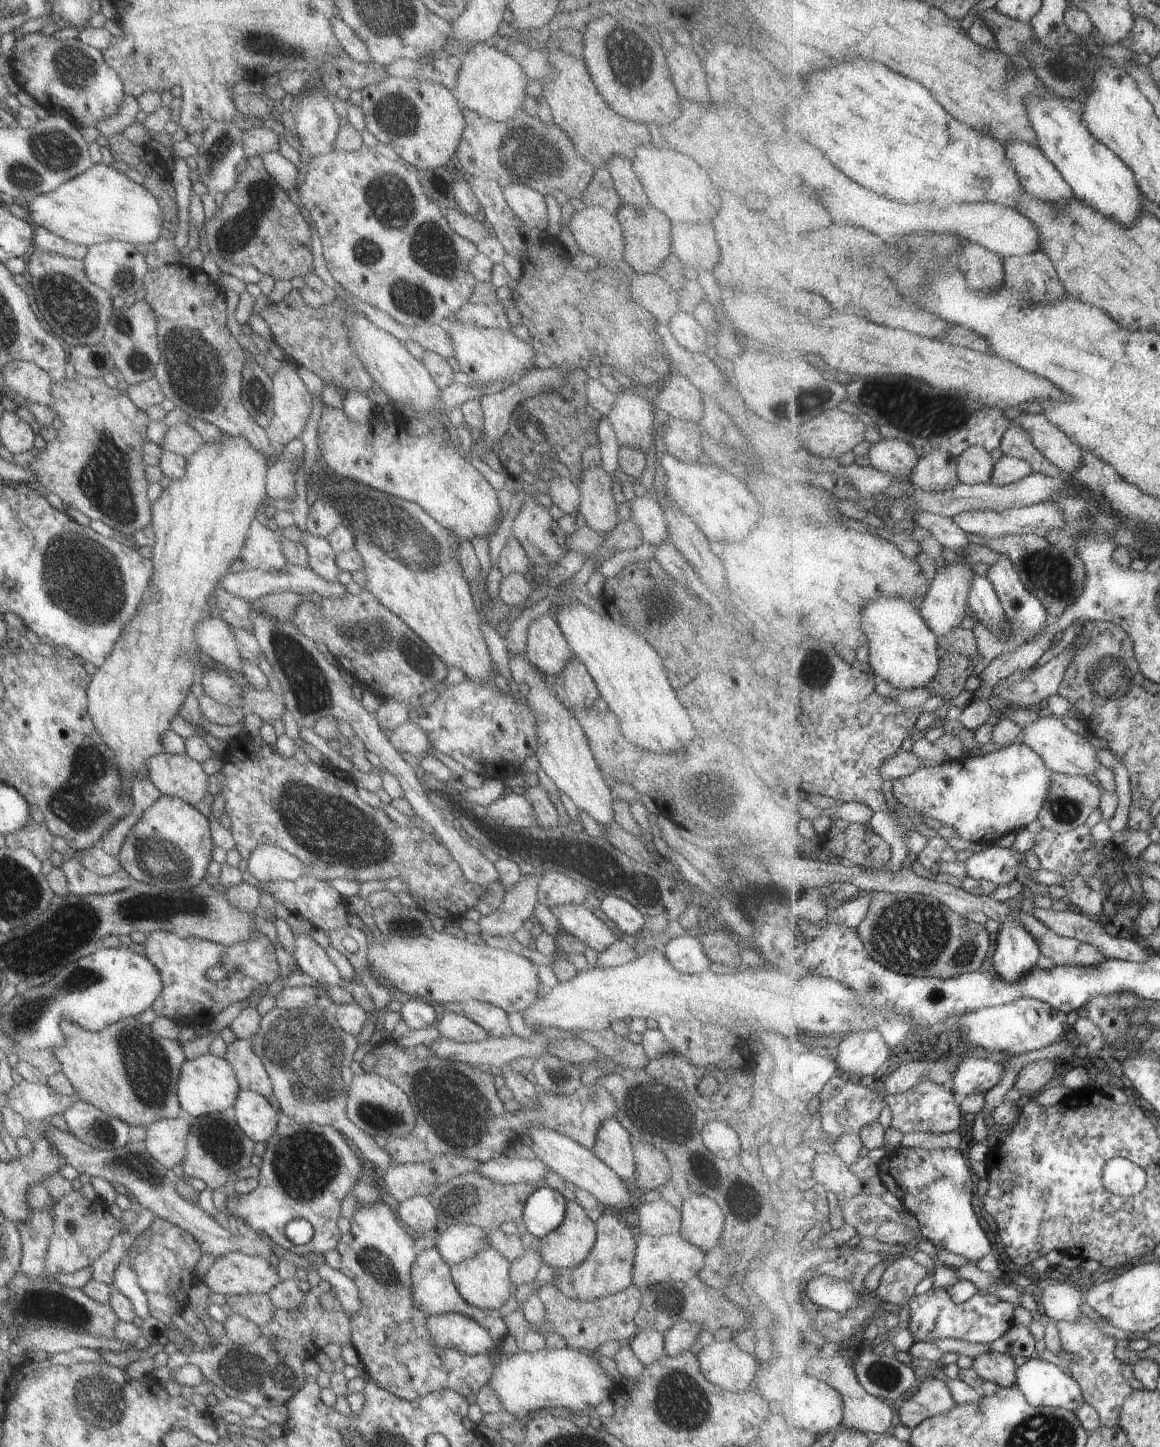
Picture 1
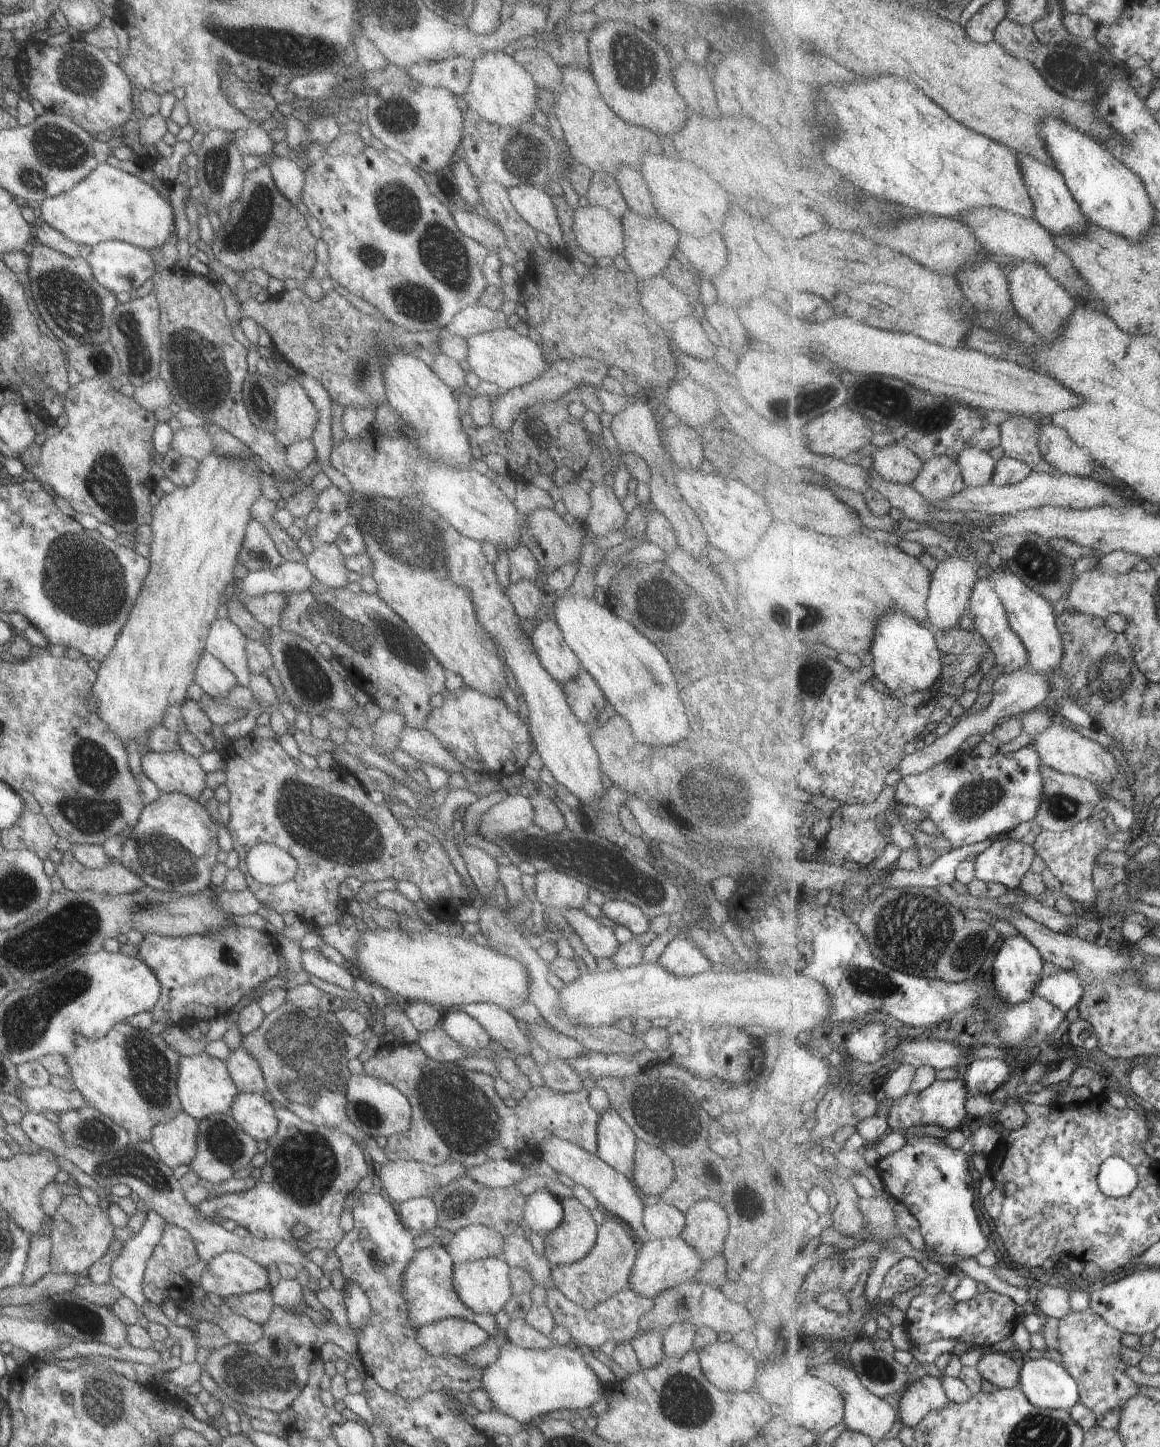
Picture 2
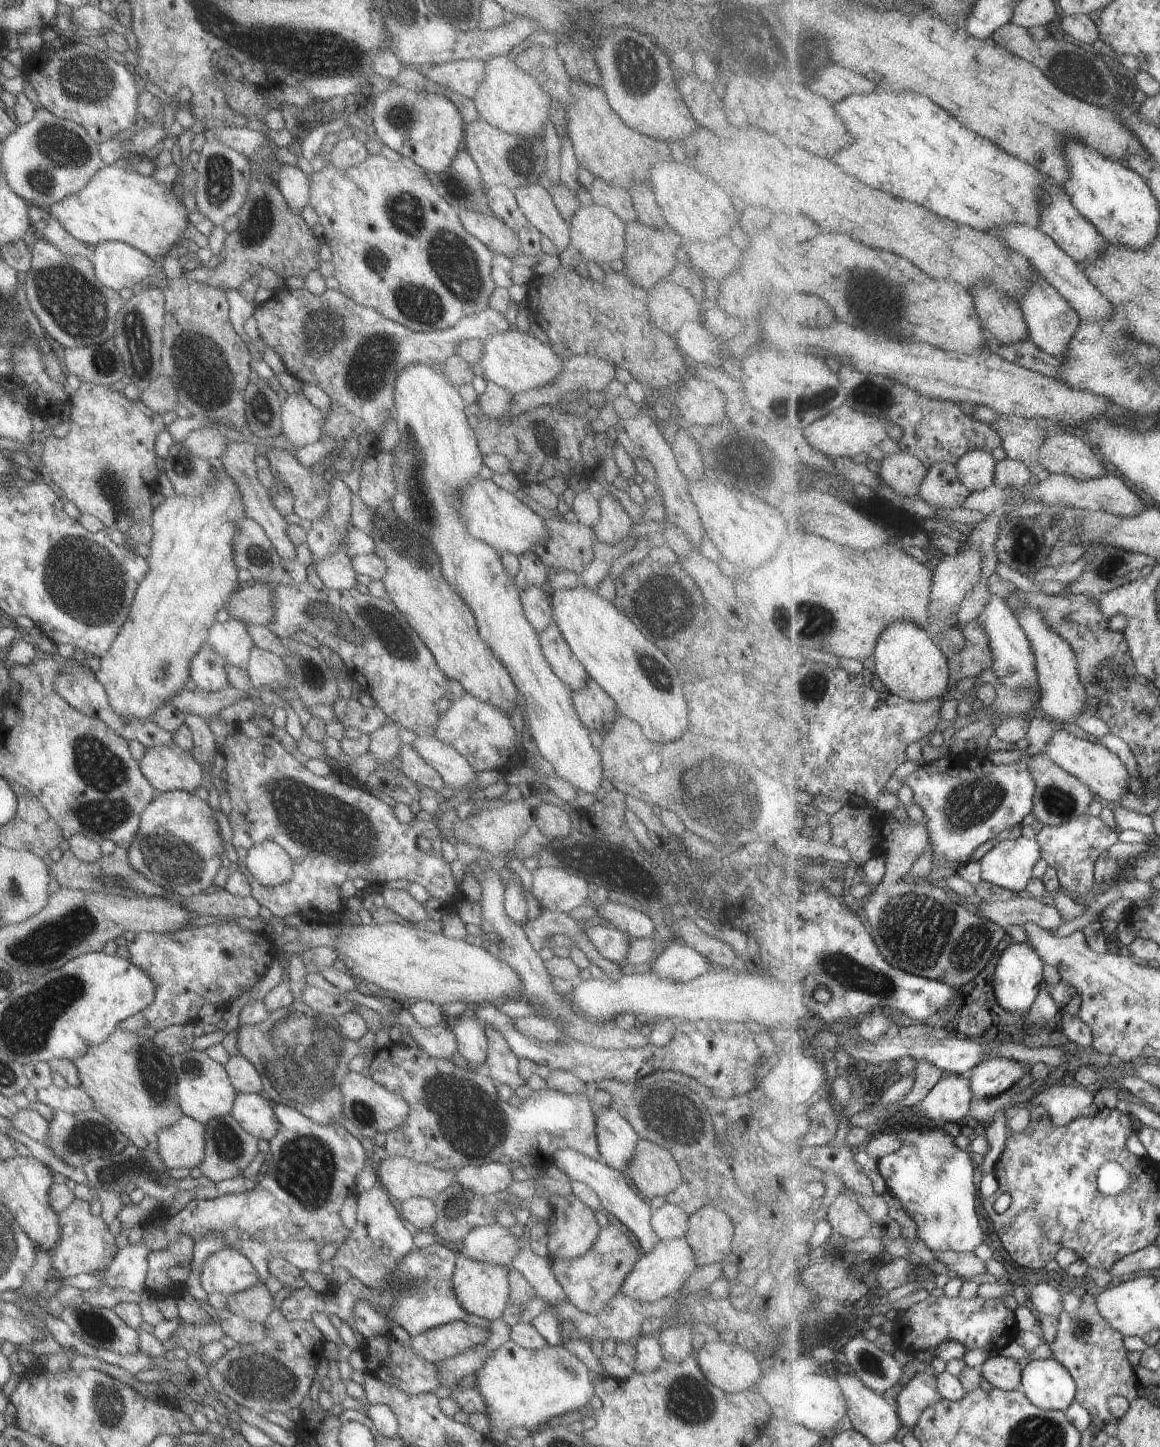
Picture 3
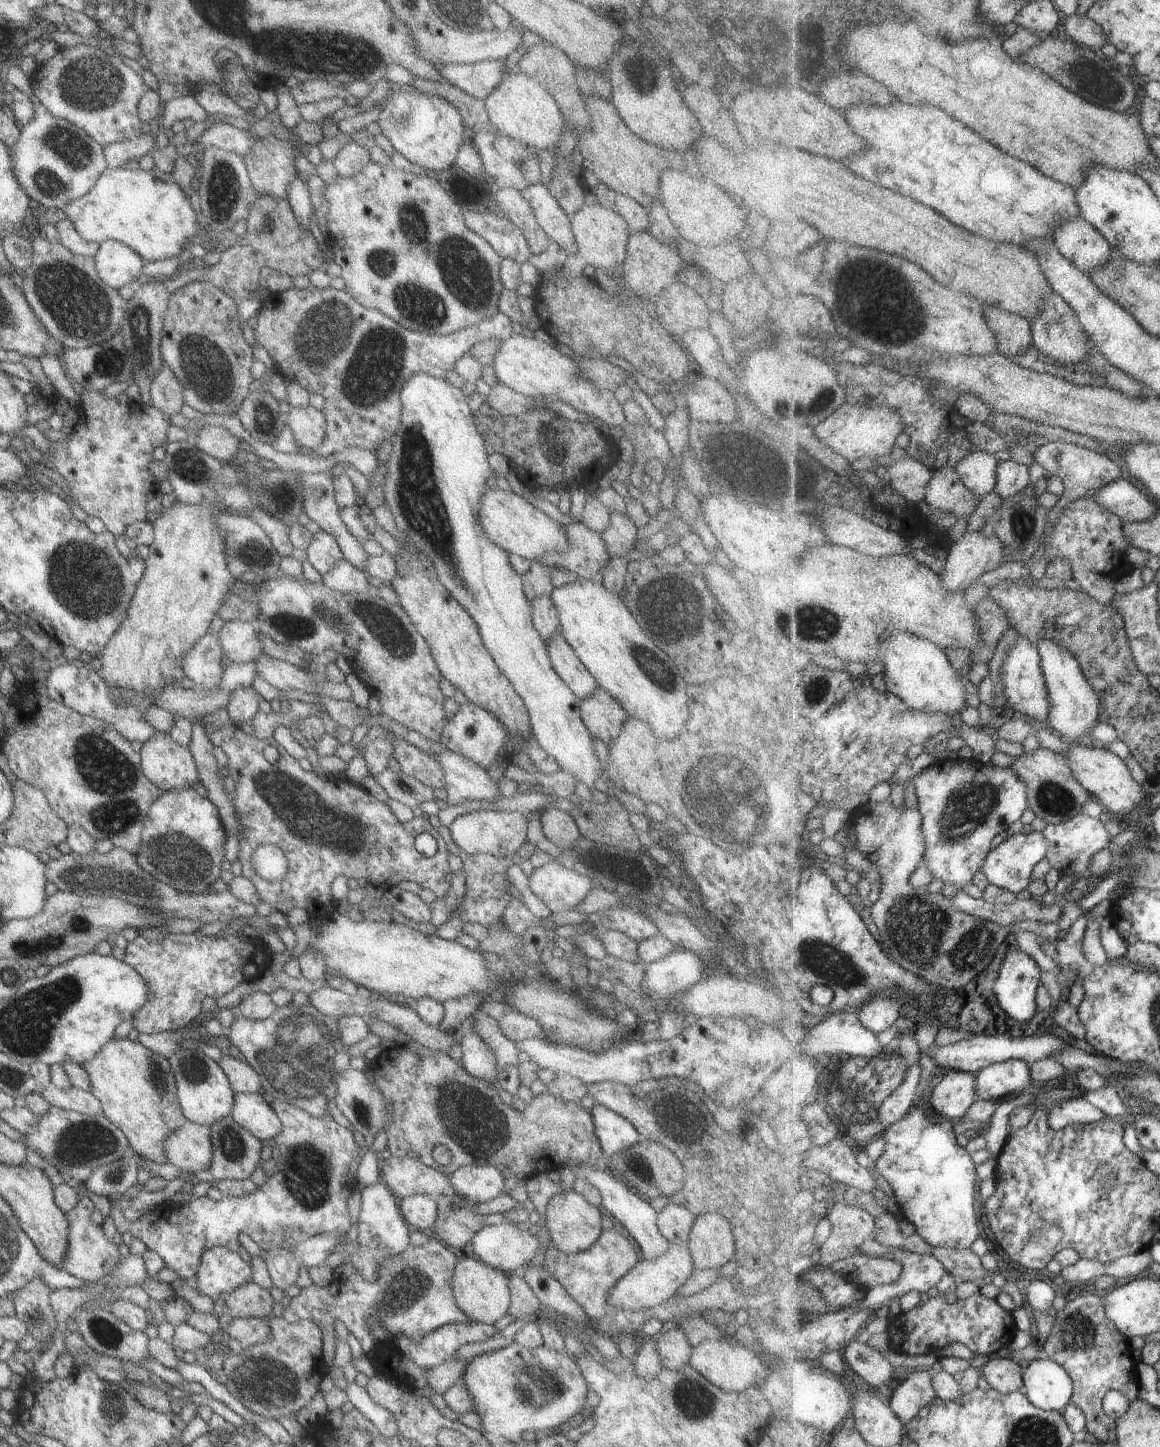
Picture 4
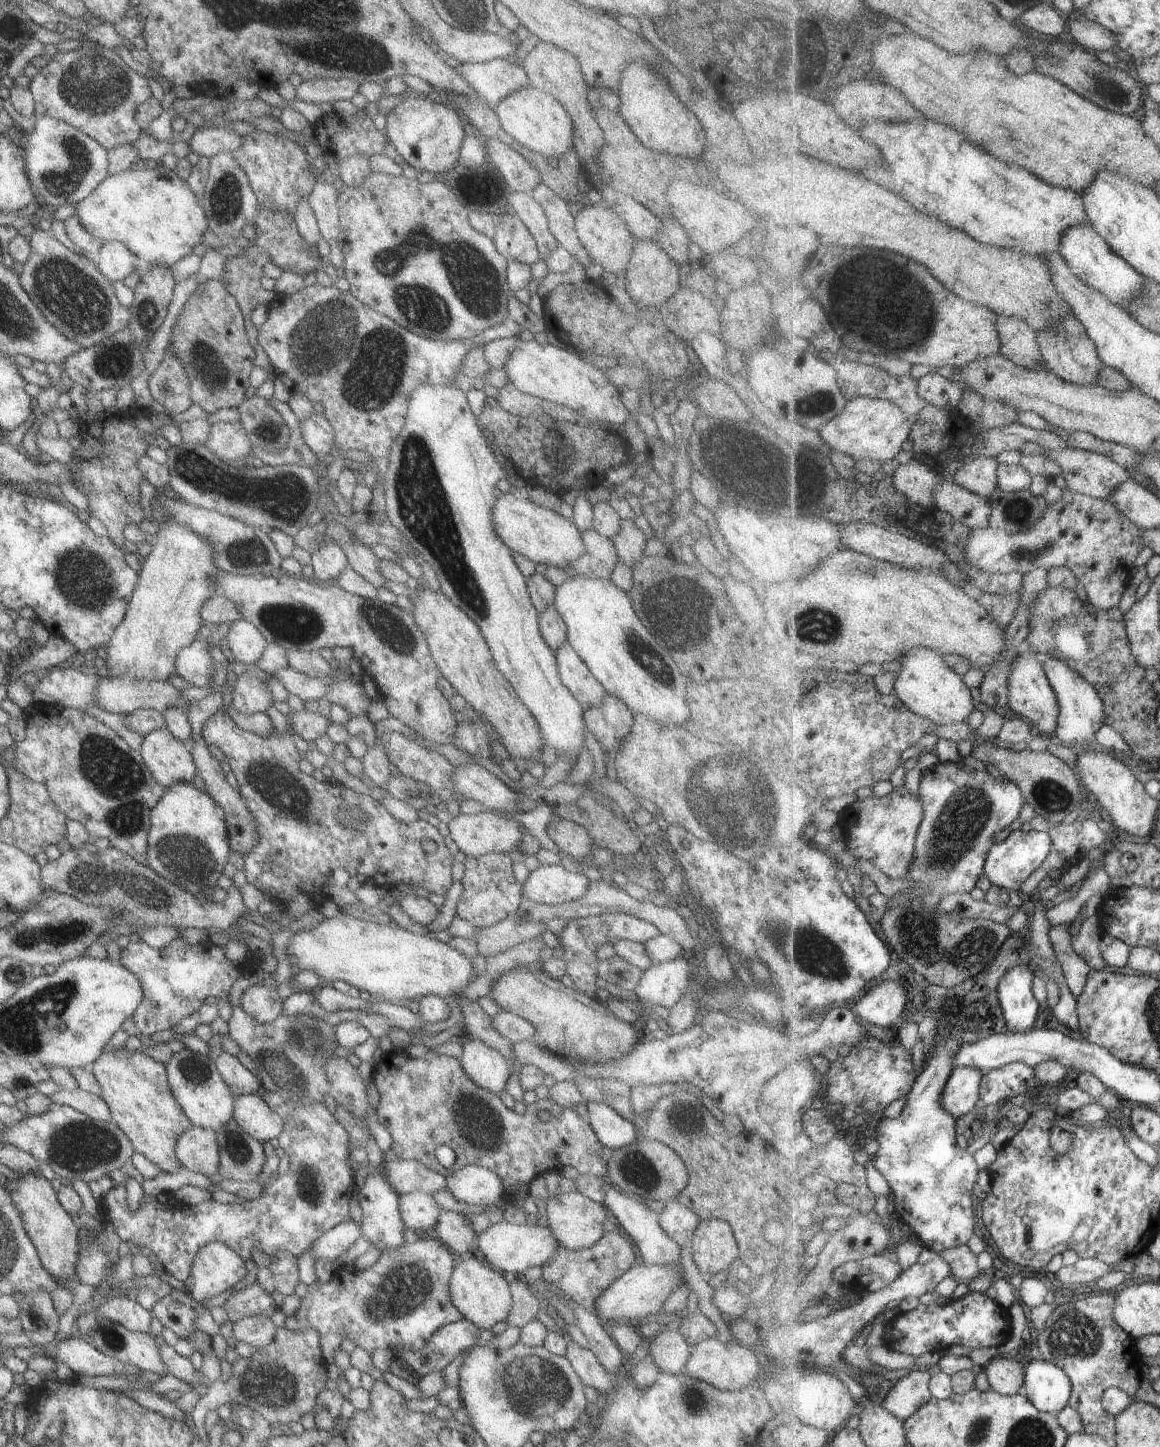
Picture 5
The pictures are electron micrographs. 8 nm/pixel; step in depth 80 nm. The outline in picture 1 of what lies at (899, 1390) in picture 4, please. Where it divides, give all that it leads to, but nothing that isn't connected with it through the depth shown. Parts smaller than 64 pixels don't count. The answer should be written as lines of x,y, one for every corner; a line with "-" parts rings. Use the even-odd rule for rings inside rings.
927,1377
922,1379
916,1392
900,1401
896,1408
898,1420
913,1430
928,1418
948,1413
957,1405
947,1382

